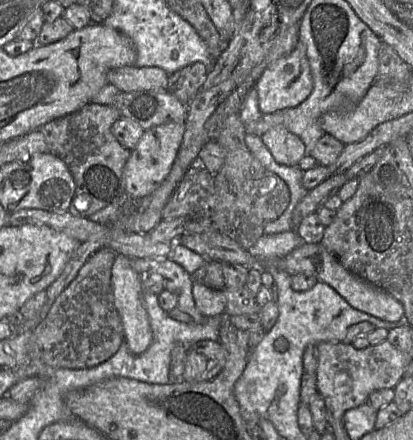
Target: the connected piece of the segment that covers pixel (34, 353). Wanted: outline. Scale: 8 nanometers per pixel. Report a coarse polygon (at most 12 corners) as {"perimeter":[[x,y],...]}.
{"perimeter":[[96,251],[31,332],[17,383],[119,350],[115,256]]}

